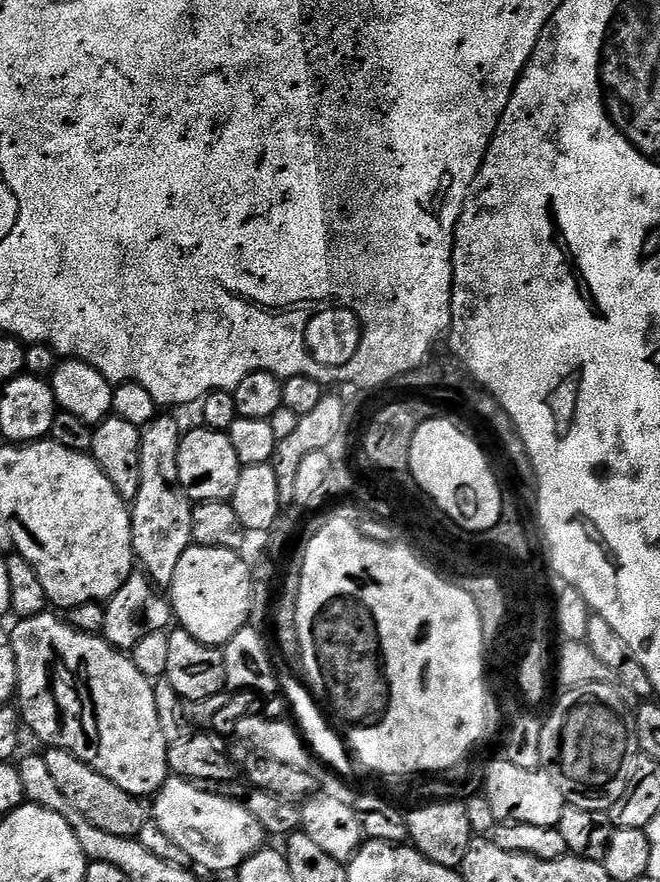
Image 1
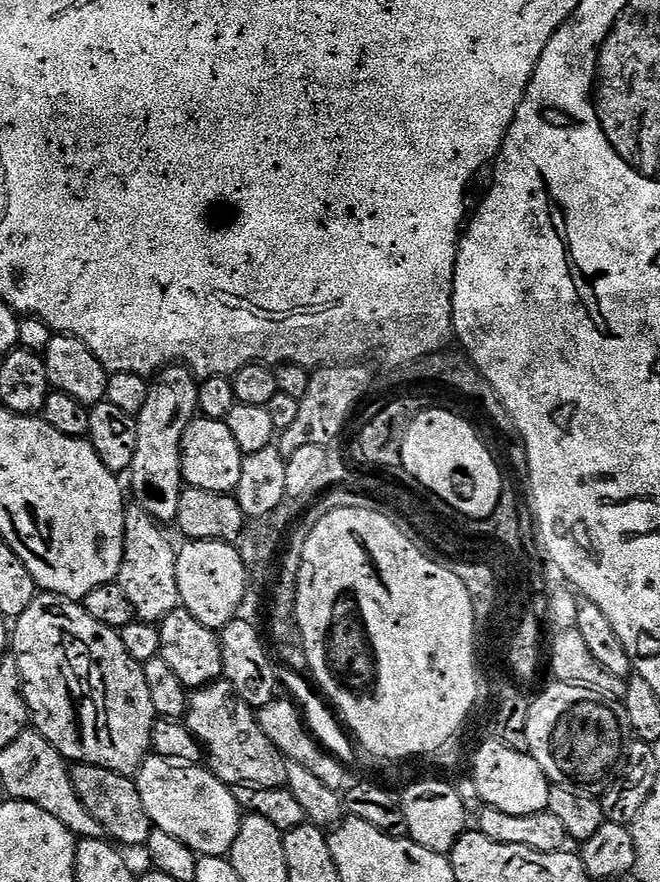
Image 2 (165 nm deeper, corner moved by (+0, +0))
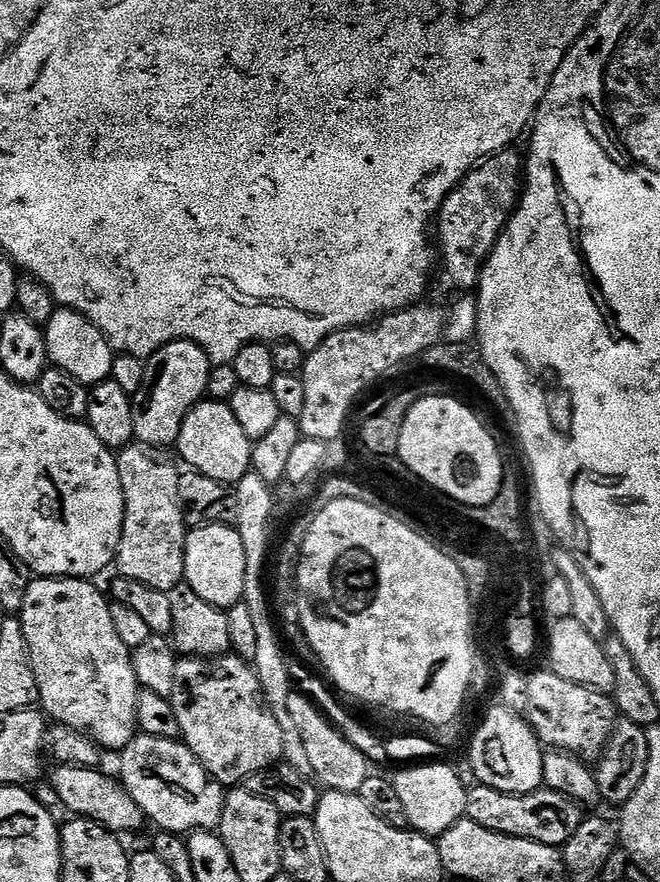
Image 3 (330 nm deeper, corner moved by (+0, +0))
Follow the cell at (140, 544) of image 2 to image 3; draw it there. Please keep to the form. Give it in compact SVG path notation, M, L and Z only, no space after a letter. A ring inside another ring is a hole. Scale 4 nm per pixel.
M133 442L115 453L118 479L122 481L124 521L114 568L119 575L142 582L142 586L169 593L184 583L184 547L190 529L184 523L178 502L181 473L176 472L164 452L167 451L155 444Z

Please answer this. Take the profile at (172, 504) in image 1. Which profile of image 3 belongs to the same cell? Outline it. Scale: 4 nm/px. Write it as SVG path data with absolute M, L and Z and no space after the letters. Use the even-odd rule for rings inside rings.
M175 340L162 346L153 356L147 357L144 360L142 386L132 397L135 439L141 444L175 445L182 430L182 422L186 422L186 418L194 405L207 397L212 366L212 359L206 354L206 350L202 350L202 346L198 346L193 340Z

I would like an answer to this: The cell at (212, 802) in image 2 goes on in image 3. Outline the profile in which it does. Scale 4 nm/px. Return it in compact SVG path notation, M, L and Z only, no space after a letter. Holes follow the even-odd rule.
M138 734L119 753L120 774L118 780L123 784L134 800L144 811L145 817L157 825L157 829L177 834L191 834L201 830L219 829L222 810L224 809L225 785L218 783L194 758L194 754L179 739L167 740L166 738L150 738Z

